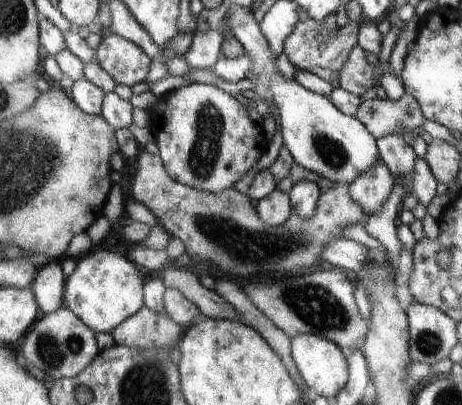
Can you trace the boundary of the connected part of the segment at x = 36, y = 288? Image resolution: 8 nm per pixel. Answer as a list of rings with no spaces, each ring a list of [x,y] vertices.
[[[51,260],[43,268],[37,270],[29,287],[38,307],[45,314],[55,312],[64,304],[65,281],[61,261]]]

